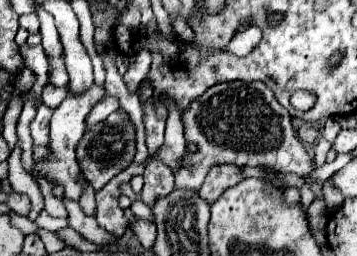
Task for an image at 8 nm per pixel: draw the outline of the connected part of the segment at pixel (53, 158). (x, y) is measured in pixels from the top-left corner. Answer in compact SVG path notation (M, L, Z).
M92 86L84 96L66 96L64 102L54 110L50 120L50 142L48 142L48 154L40 160L34 160L32 174L34 178L46 178L58 186L64 188L64 196L78 200L82 194L82 178L80 178L80 166L76 162L76 146L84 134L84 120L90 112L90 108L100 102L106 96L106 90L100 86Z

